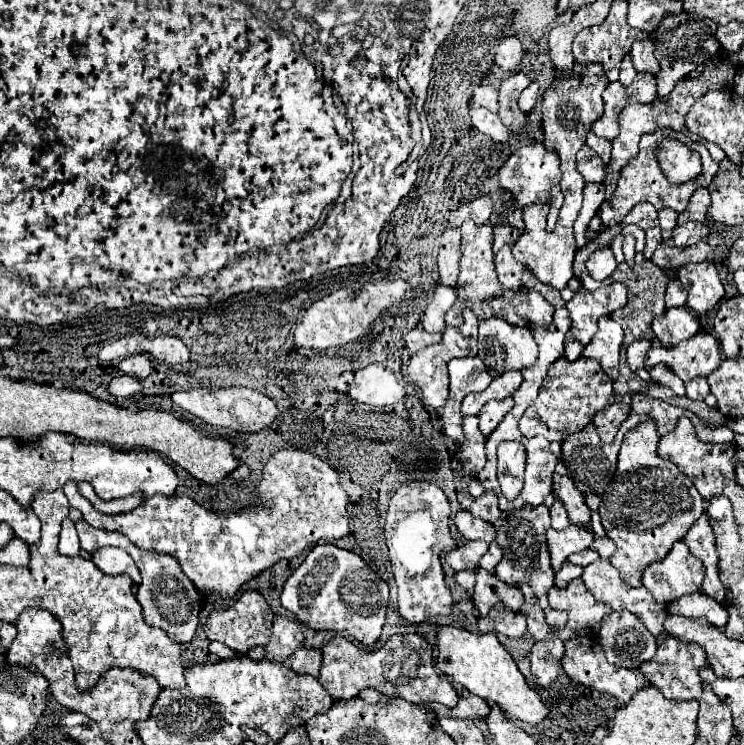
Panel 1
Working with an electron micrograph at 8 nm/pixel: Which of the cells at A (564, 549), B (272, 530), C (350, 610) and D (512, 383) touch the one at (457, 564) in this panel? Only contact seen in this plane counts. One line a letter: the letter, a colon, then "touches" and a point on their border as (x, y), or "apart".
A: apart
B: apart
C: apart
D: apart

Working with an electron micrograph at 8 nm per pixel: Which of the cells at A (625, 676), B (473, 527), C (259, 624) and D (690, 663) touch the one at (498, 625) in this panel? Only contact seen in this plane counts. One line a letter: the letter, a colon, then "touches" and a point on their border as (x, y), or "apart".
A: apart
B: apart
C: apart
D: apart

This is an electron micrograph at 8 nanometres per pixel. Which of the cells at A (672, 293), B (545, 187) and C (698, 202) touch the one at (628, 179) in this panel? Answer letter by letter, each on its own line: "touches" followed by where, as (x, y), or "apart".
A: apart
B: apart
C: touches (690, 197)

